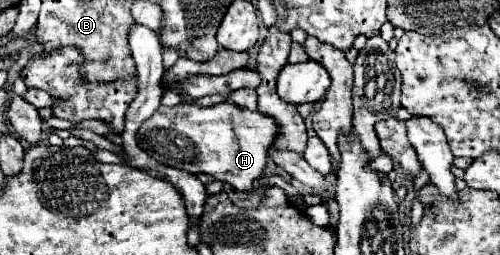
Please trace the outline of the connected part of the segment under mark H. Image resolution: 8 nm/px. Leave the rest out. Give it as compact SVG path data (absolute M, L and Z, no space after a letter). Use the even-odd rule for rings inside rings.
M229 100L223 104L211 106L211 108L199 108L199 106L183 102L183 104L173 106L173 108L159 106L159 110L147 122L143 122L143 126L137 130L137 142L159 164L187 170L191 174L205 172L205 174L213 176L215 180L221 180L221 182L235 186L241 192L251 192L253 182L265 172L269 148L275 144L275 138L279 132L277 122L273 122L273 120L275 118L261 114L259 110L251 112L251 110L239 108L237 104L233 104Z

